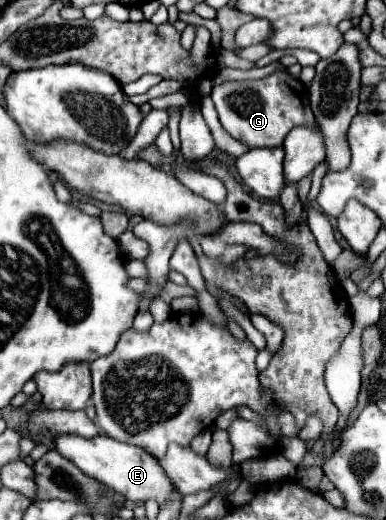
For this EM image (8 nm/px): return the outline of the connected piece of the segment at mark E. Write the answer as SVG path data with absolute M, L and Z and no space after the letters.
M74 433L56 435L54 449L64 459L72 461L80 471L98 479L108 489L122 493L130 501L146 501L146 499L154 497L158 503L162 503L162 499L166 499L166 495L170 491L174 491L174 487L170 487L170 479L166 479L162 467L158 467L158 461L152 455L148 455L140 447L116 441L108 435L98 435L92 439L86 439L86 437L74 435Z

